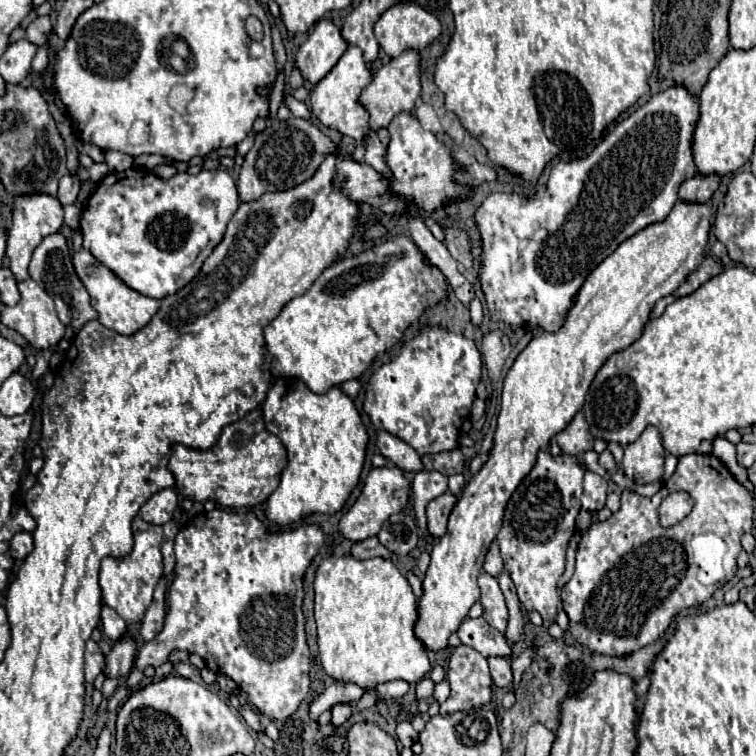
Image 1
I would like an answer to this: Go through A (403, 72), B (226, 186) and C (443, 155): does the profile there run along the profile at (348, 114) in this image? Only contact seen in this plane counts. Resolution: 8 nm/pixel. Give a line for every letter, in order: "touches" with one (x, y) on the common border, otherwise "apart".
A: touches (365, 106)
B: apart
C: touches (388, 164)

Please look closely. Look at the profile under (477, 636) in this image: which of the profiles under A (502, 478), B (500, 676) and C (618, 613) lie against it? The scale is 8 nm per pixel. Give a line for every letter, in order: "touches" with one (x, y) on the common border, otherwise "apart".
A: touches (459, 623)
B: touches (498, 655)
C: apart

